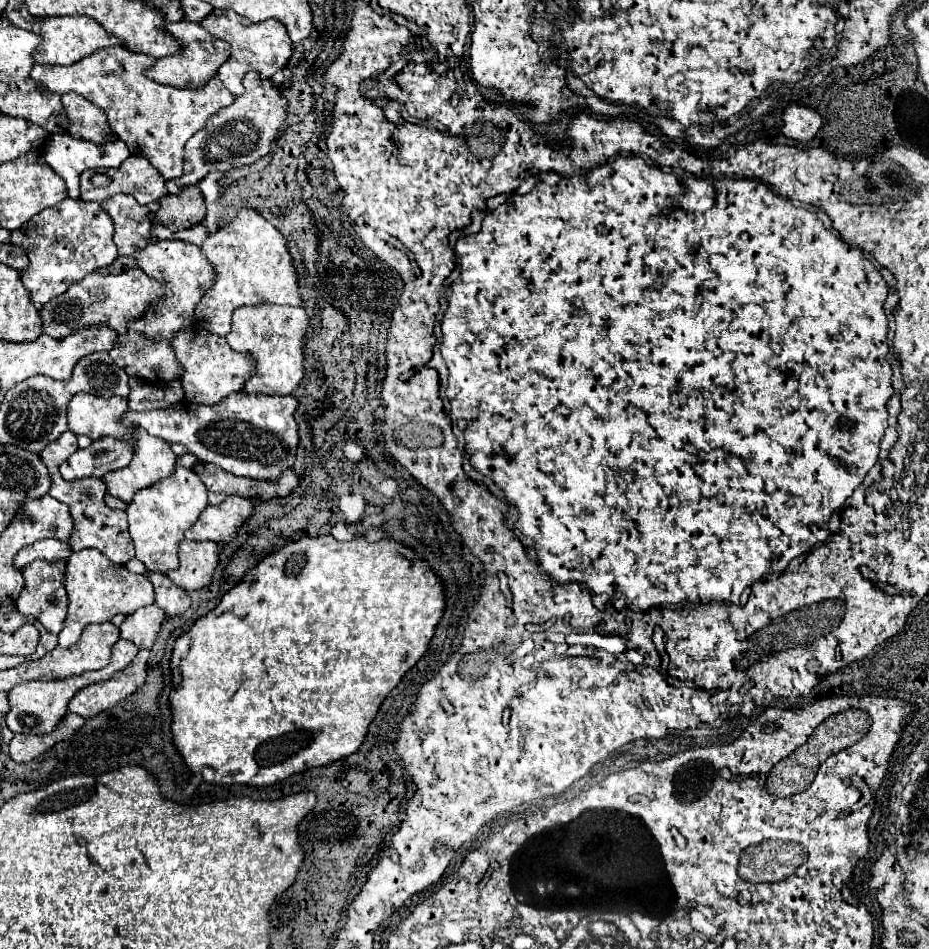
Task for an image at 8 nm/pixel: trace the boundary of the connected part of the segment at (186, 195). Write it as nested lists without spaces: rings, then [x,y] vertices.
[[[197,185],[181,187],[175,195],[165,195],[159,203],[159,211],[153,213],[153,223],[165,225],[167,229],[181,231],[199,225],[205,219],[205,201]]]

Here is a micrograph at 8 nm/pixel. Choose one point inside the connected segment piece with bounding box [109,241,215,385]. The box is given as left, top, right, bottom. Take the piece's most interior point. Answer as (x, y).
(145, 351)

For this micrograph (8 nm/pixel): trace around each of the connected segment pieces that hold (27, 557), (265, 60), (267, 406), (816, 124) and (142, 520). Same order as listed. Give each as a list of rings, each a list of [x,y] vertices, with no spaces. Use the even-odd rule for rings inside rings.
[[[41,539],[39,543],[33,543],[31,547],[25,547],[17,557],[15,557],[15,565],[23,567],[29,565],[35,559],[69,559],[71,549],[67,543],[59,543],[57,539]]]
[[[215,9],[207,19],[203,19],[203,27],[213,37],[223,39],[233,47],[231,57],[227,59],[227,63],[221,65],[219,75],[217,75],[233,95],[243,93],[243,75],[245,73],[255,69],[263,77],[271,77],[275,71],[283,69],[287,65],[287,61],[291,59],[291,55],[293,55],[293,43],[289,39],[289,33],[287,33],[285,25],[279,23],[277,19],[265,19],[261,23],[253,23],[253,21],[237,15],[235,11]]]
[[[243,391],[225,397],[217,405],[199,405],[193,409],[189,403],[175,405],[171,409],[163,411],[143,411],[143,413],[133,413],[127,411],[121,421],[127,427],[143,427],[149,435],[161,437],[169,443],[181,443],[185,445],[193,455],[197,455],[199,461],[215,463],[223,467],[227,473],[237,475],[237,477],[249,477],[249,479],[263,479],[263,481],[277,481],[279,475],[293,467],[295,463],[295,453],[299,445],[299,435],[297,435],[297,421],[295,421],[295,411],[297,411],[297,399],[293,395],[287,397],[269,397],[269,395],[243,395]]]
[[[791,103],[783,113],[783,123],[785,123],[783,125],[785,137],[801,143],[809,143],[821,127],[821,117],[813,109]]]
[[[177,463],[177,469],[171,477],[141,489],[127,507],[129,517],[129,535],[135,543],[137,559],[145,563],[149,573],[167,573],[179,567],[177,551],[179,543],[183,541],[185,529],[189,529],[197,519],[199,513],[207,507],[207,489],[201,479],[195,475],[193,469],[187,469]]]

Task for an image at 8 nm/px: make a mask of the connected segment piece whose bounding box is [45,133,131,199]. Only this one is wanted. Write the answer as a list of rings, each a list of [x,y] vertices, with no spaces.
[[[55,133],[45,143],[45,161],[67,183],[67,195],[71,199],[79,199],[79,175],[85,169],[117,169],[129,155],[131,153],[129,153],[127,145],[121,139],[95,145],[91,141],[73,139],[67,133]]]

